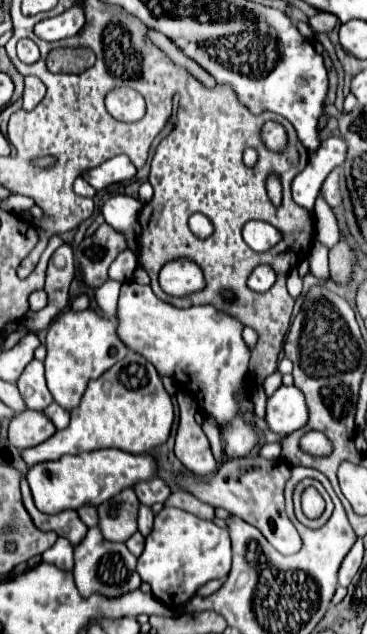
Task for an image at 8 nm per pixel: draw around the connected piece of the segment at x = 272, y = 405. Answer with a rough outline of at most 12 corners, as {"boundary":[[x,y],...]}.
{"boundary":[[280,386],[266,402],[266,424],[290,434],[308,422],[304,394]]}

